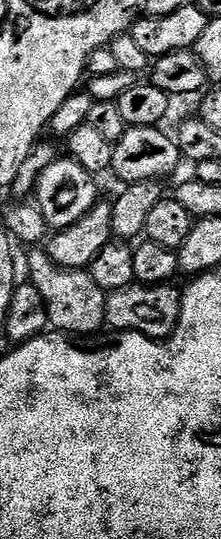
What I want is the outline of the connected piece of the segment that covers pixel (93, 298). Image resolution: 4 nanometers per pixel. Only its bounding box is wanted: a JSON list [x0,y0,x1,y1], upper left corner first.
[27,250,108,338]

